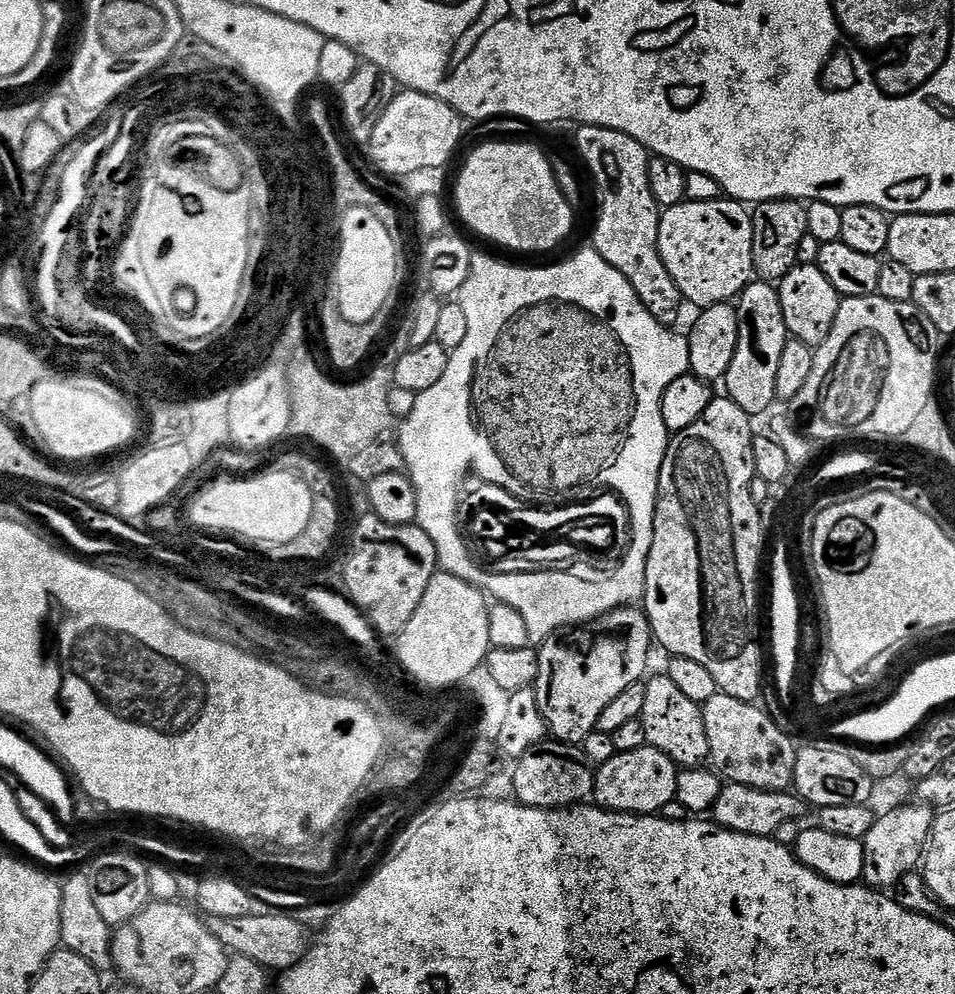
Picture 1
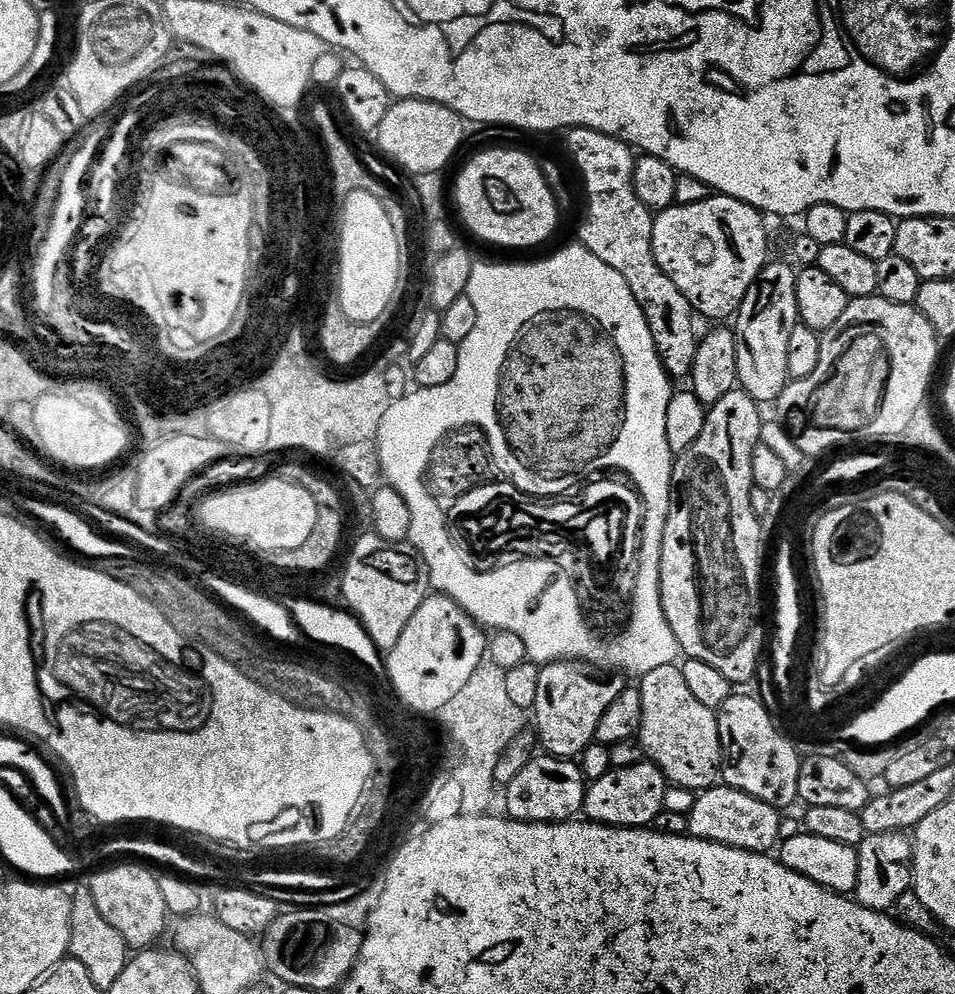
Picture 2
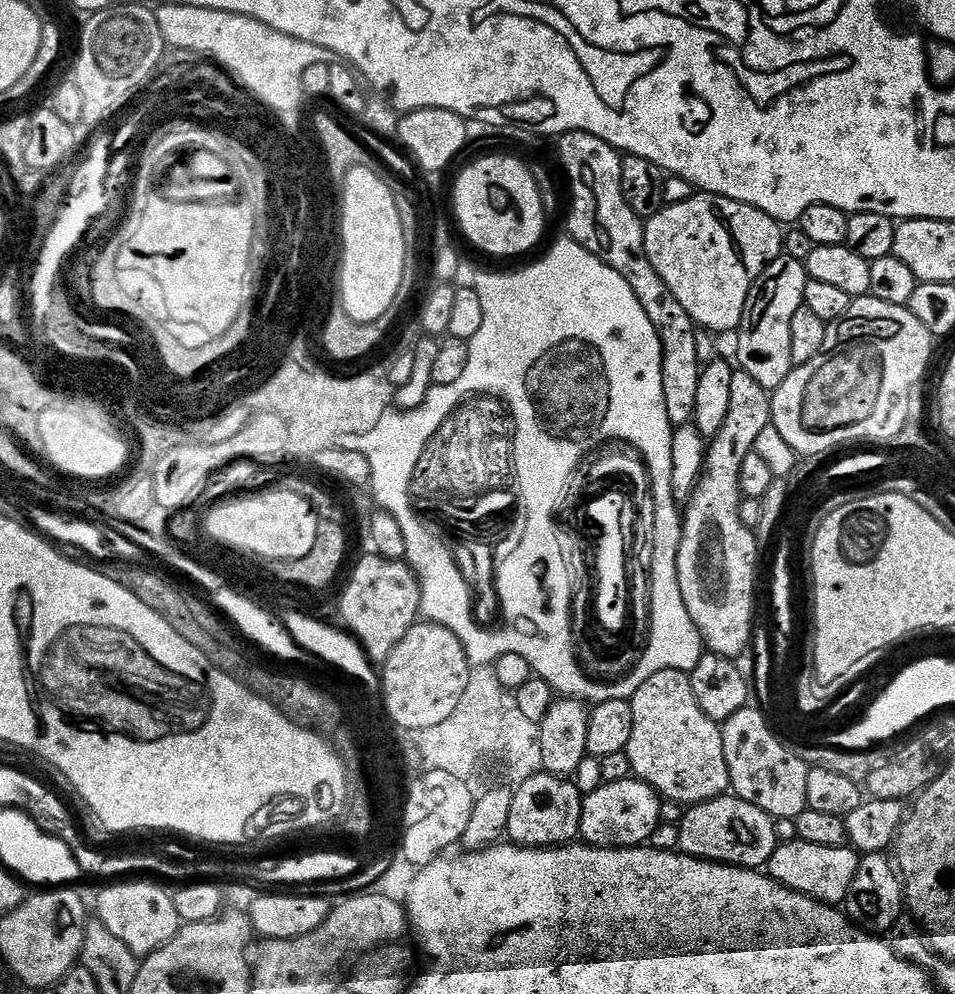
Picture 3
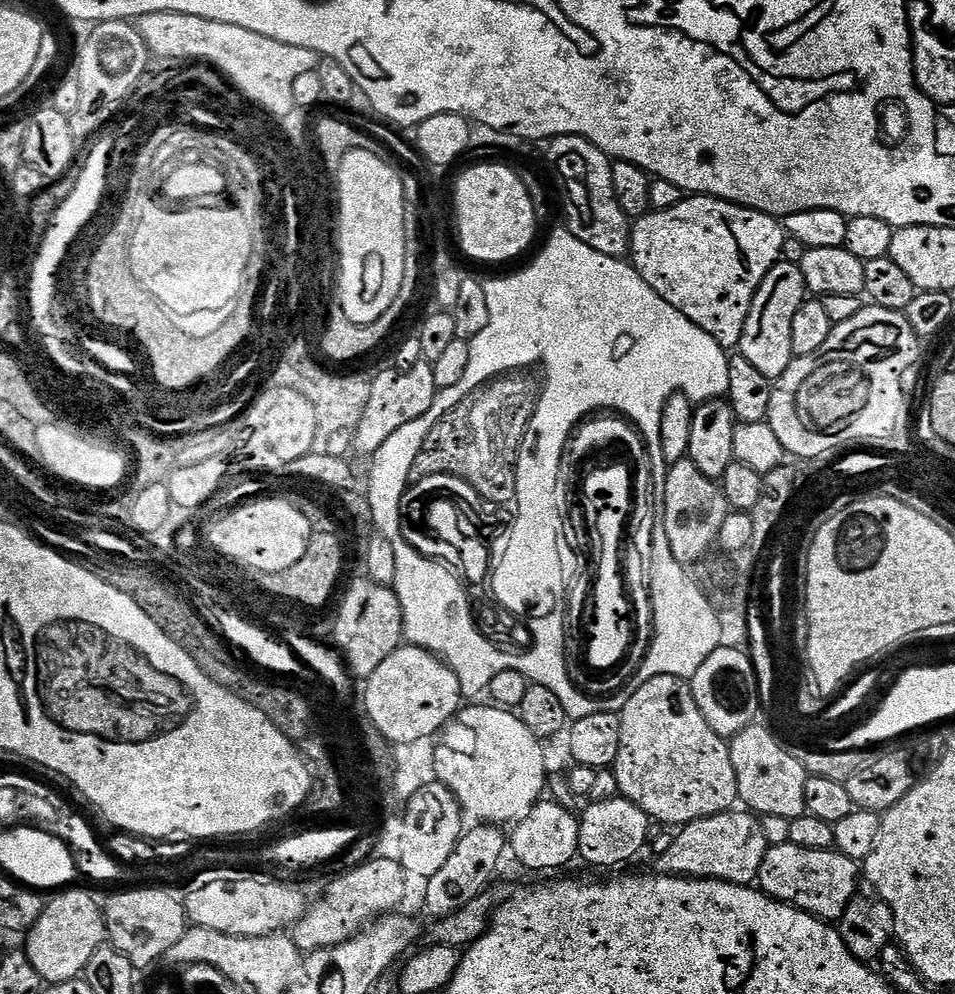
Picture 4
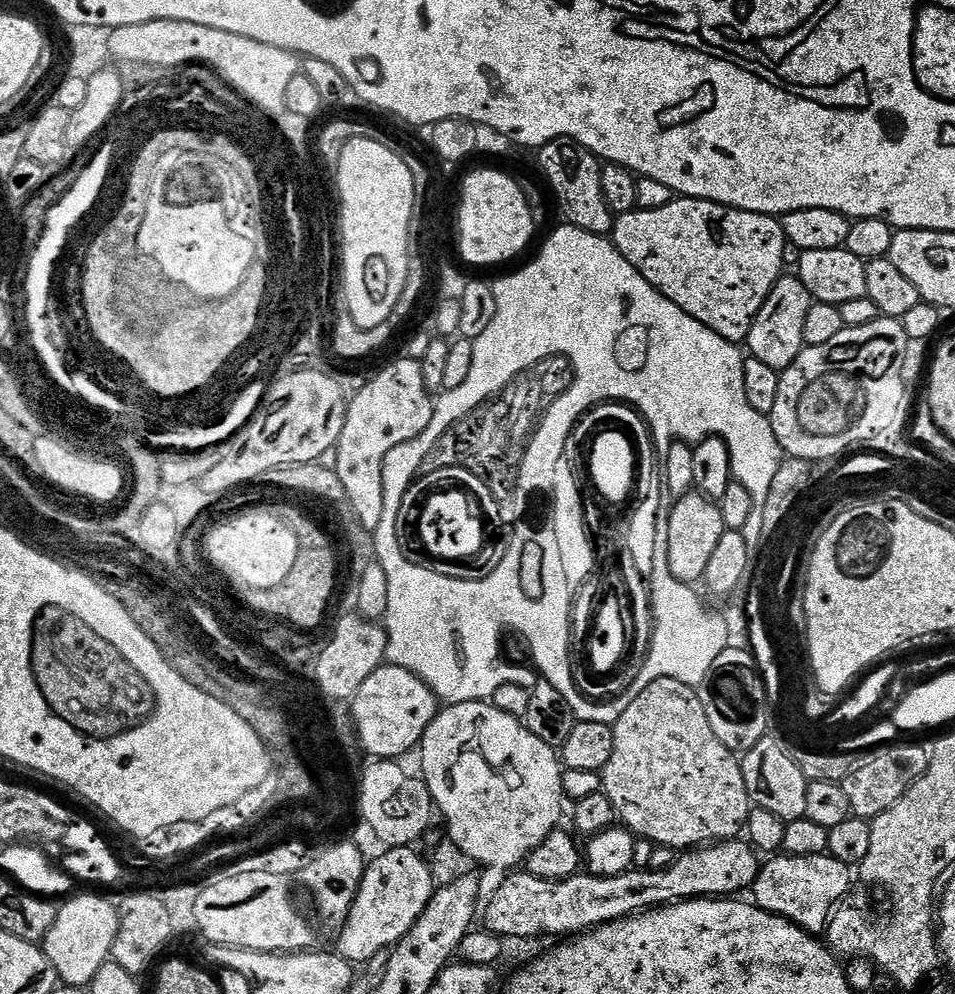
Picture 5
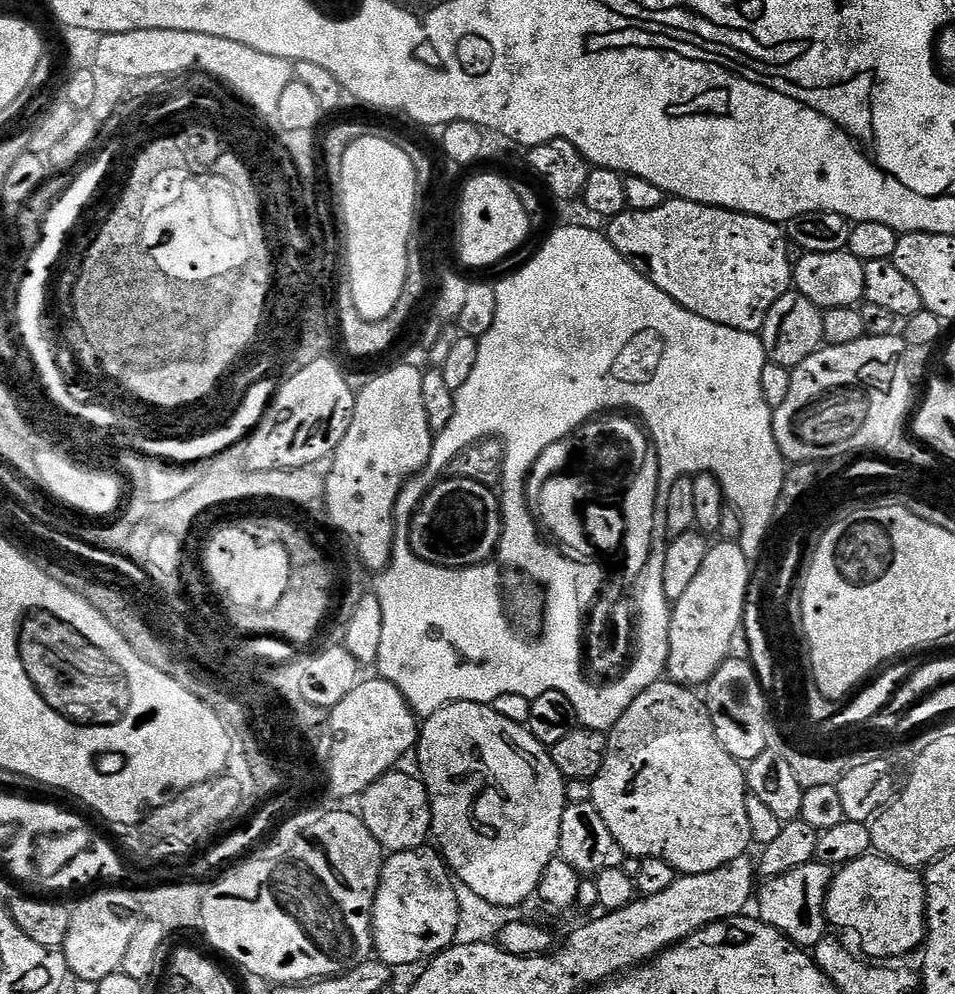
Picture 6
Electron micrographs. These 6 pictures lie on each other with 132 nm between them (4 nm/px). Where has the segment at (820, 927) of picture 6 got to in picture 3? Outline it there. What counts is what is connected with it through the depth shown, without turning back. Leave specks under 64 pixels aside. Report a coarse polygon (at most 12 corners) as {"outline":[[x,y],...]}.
{"outline":[[777,844],[766,872],[811,900],[847,901],[861,853]]}

